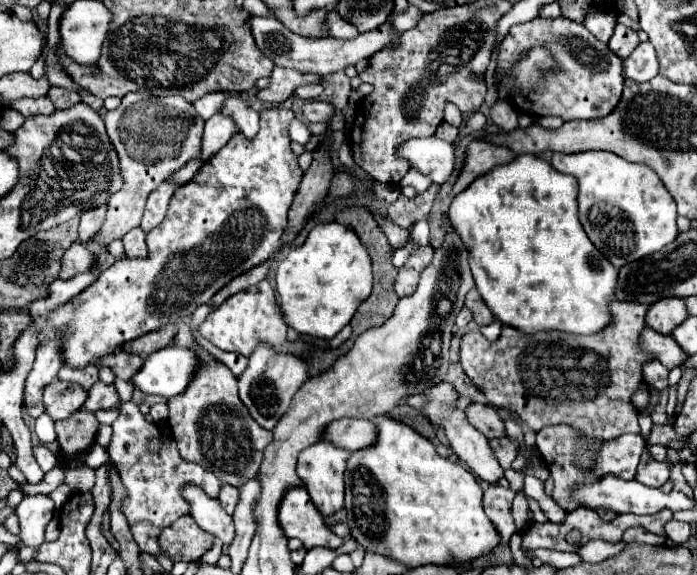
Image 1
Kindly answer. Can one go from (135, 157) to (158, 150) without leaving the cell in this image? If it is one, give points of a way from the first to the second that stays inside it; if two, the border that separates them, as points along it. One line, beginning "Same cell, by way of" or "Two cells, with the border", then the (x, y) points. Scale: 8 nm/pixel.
Same cell, by way of (147, 155)

